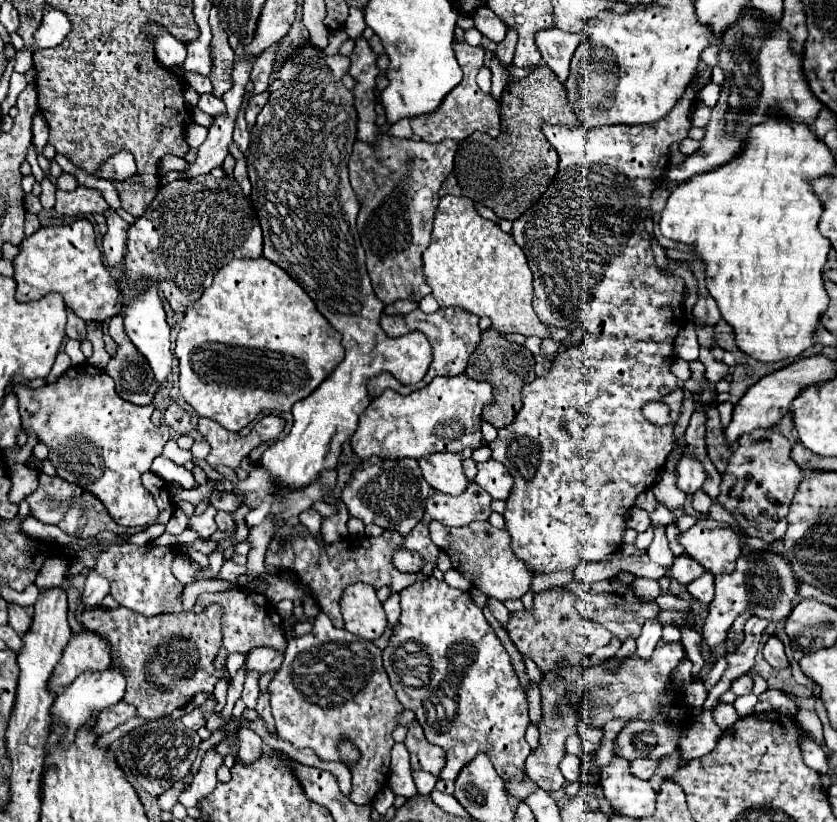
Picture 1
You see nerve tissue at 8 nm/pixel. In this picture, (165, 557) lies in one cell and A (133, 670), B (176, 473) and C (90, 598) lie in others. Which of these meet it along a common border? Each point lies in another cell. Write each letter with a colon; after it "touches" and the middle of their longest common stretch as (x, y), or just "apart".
A: touches (146, 615)
B: apart
C: touches (105, 577)

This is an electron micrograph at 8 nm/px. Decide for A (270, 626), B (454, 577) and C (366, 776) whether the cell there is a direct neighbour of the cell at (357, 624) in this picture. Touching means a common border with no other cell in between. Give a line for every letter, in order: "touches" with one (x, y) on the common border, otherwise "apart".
A: apart
B: apart
C: touches (357, 635)

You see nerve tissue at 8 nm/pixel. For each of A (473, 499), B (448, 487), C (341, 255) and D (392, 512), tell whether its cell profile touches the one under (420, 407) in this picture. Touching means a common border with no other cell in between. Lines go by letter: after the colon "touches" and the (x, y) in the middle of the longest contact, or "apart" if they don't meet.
A: apart
B: touches (440, 452)
C: touches (360, 417)
D: touches (389, 458)

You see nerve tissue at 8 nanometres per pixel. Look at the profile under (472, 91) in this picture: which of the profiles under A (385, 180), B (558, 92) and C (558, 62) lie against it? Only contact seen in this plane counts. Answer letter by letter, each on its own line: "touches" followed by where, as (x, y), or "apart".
A: touches (440, 141)
B: touches (485, 132)
C: apart

